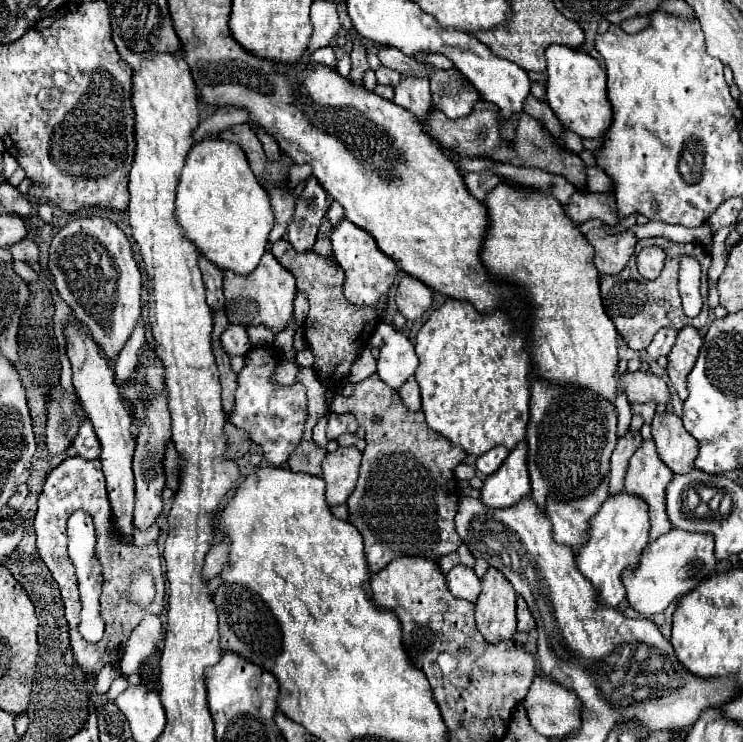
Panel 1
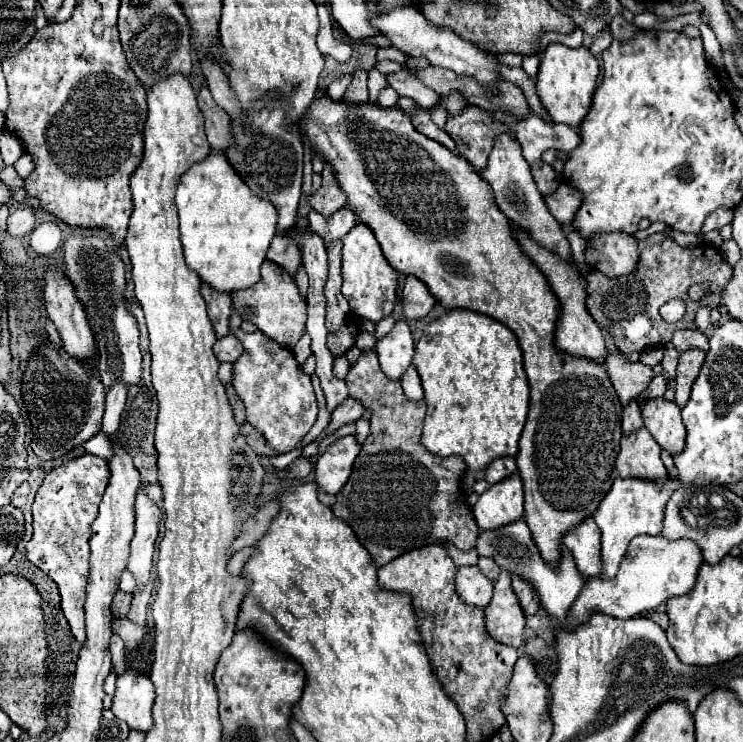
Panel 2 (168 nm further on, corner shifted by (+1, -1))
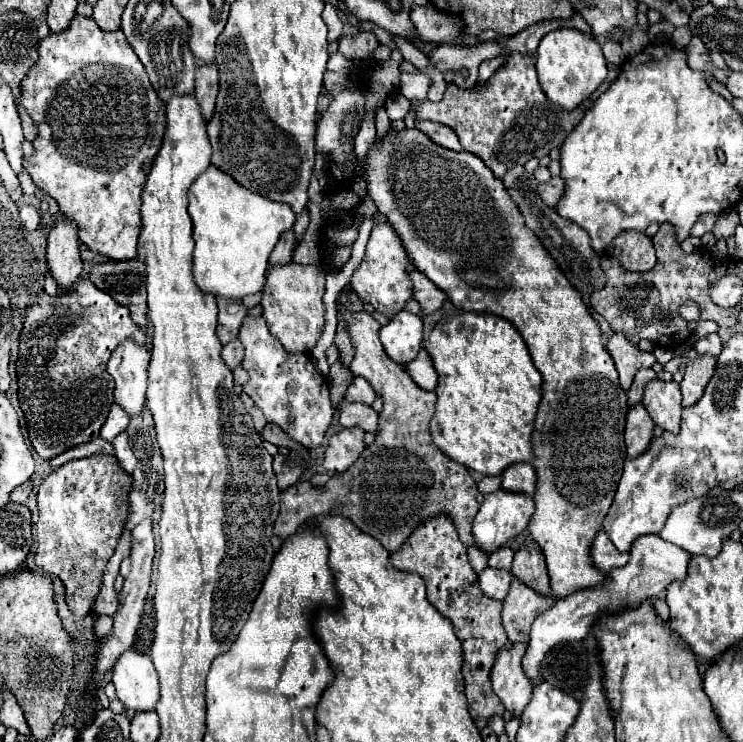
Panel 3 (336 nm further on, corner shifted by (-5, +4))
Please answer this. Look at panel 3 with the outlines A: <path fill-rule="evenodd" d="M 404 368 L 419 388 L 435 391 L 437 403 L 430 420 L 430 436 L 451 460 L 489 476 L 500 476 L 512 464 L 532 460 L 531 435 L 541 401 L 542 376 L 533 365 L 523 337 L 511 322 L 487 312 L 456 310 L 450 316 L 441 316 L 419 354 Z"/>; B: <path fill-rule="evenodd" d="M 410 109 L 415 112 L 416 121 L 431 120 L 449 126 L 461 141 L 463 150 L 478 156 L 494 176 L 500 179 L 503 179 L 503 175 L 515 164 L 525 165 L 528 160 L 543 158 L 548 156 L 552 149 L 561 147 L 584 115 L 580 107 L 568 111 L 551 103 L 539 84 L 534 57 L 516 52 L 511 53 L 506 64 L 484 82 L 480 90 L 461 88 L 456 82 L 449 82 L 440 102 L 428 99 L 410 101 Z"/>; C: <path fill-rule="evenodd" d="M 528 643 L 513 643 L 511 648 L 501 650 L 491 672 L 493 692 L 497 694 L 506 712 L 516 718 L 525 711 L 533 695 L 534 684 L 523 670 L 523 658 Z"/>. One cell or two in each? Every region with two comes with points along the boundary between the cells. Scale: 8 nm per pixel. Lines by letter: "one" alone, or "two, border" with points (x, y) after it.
A: two, border (422, 349), (429, 356), (437, 377), (435, 390)
B: one
C: one

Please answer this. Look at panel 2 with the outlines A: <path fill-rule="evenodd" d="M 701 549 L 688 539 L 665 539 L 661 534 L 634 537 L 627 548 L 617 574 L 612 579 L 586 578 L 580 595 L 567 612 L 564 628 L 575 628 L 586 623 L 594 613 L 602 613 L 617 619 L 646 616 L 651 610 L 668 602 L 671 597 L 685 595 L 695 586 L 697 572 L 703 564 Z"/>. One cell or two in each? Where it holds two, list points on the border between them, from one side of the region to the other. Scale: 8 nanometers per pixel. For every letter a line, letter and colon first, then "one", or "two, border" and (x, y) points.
A: one

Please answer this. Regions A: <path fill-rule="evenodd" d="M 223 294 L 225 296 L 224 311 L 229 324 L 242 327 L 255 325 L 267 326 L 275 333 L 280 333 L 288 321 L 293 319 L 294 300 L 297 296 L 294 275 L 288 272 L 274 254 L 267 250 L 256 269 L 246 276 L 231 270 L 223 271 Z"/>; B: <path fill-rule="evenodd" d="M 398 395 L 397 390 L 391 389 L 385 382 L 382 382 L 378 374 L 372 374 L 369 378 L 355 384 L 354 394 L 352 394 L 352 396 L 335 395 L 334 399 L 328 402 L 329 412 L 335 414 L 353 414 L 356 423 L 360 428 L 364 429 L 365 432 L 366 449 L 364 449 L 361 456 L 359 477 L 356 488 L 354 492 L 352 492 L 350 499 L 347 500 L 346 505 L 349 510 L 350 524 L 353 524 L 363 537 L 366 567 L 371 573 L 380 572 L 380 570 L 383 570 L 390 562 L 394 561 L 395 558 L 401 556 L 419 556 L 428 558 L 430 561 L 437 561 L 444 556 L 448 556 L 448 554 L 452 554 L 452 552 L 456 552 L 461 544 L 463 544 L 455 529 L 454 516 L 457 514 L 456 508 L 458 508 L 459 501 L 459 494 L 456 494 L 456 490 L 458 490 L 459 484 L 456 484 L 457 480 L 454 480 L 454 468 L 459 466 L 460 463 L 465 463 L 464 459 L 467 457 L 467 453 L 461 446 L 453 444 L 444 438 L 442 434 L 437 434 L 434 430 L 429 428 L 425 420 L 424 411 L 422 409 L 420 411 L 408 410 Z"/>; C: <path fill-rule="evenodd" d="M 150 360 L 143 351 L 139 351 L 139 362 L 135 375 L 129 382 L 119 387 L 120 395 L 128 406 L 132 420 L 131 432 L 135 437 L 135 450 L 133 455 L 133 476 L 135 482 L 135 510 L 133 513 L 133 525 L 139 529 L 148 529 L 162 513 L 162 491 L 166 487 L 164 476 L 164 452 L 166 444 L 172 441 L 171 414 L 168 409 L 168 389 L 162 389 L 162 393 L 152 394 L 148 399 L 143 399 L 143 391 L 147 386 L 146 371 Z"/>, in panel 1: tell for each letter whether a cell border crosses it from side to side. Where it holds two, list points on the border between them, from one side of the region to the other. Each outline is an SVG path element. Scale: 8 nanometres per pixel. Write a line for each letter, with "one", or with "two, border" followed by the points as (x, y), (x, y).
A: one
B: one
C: one

